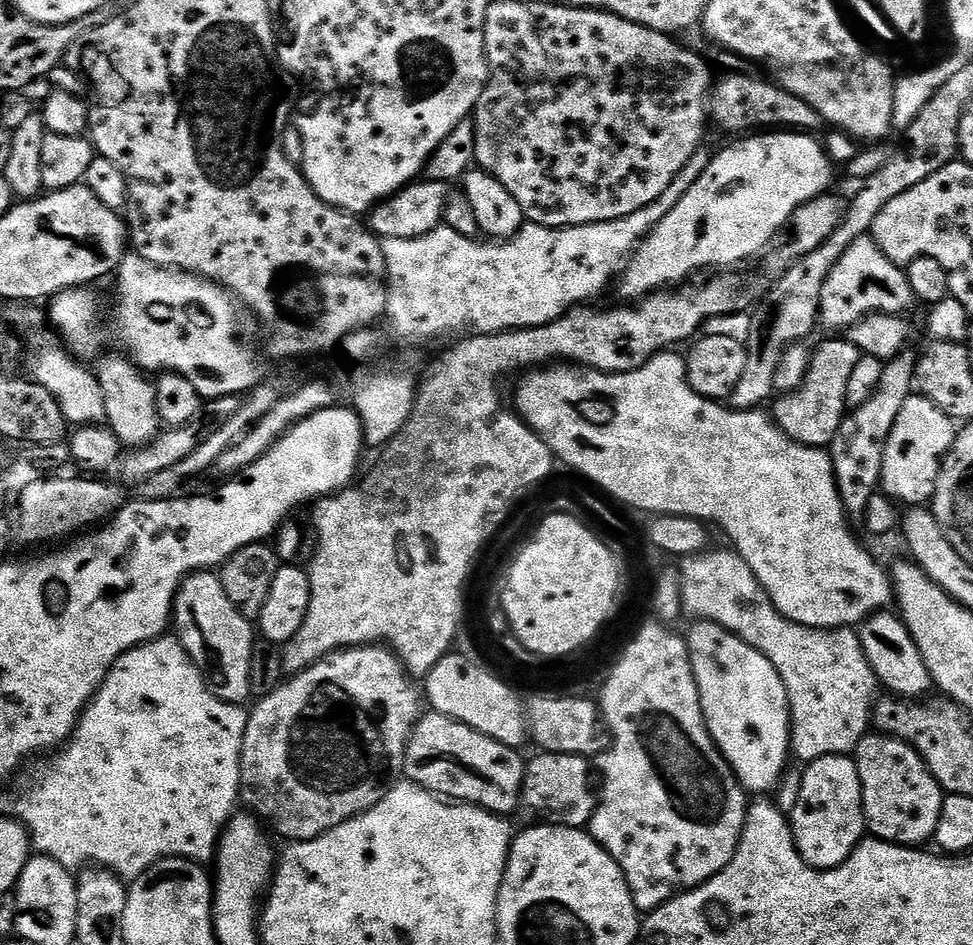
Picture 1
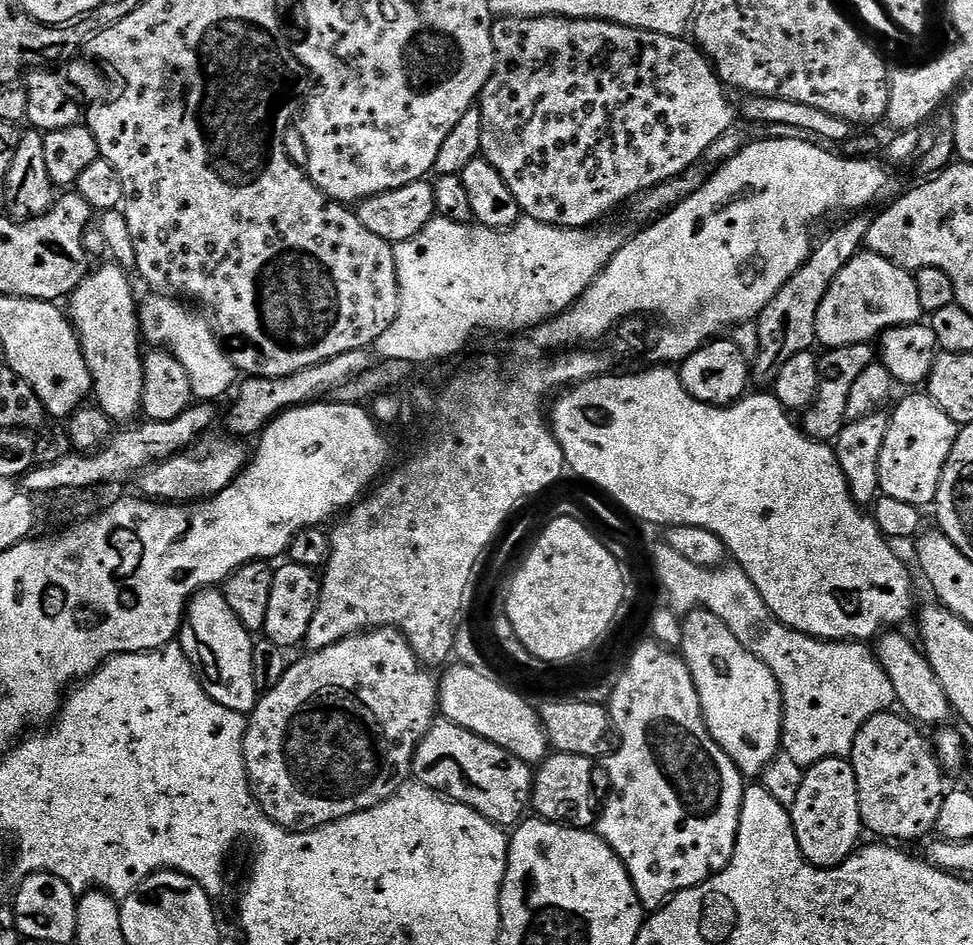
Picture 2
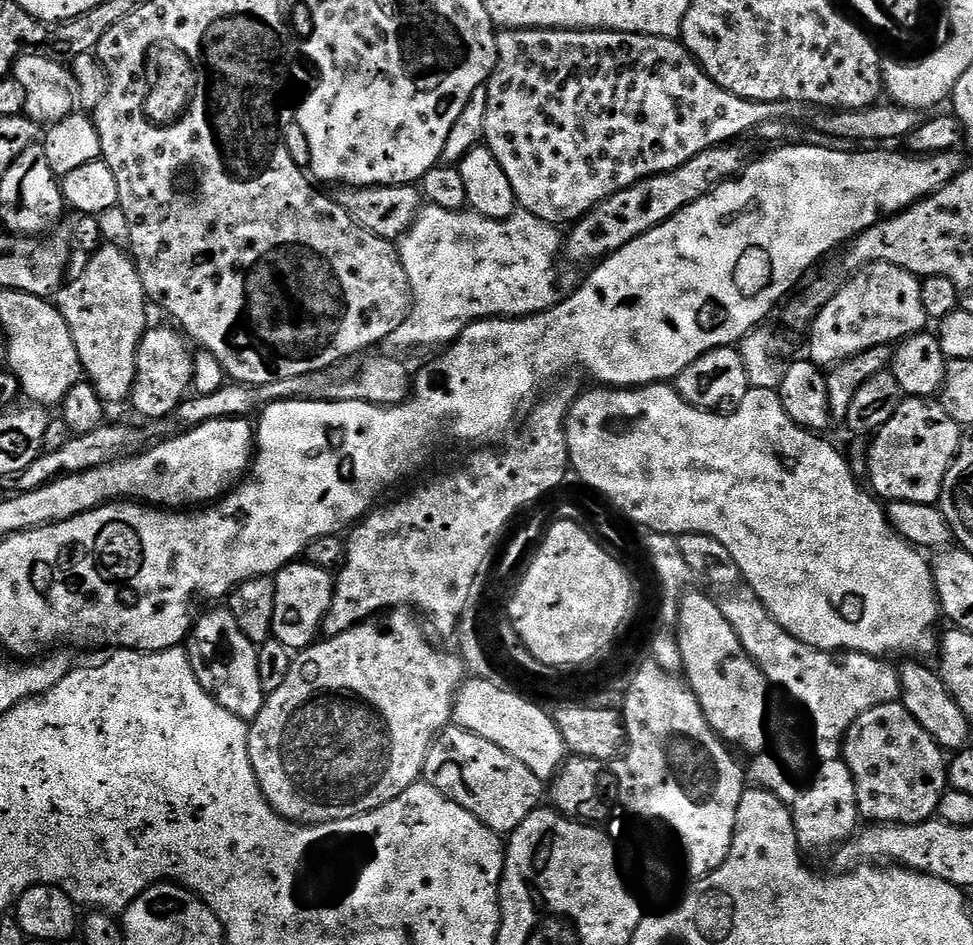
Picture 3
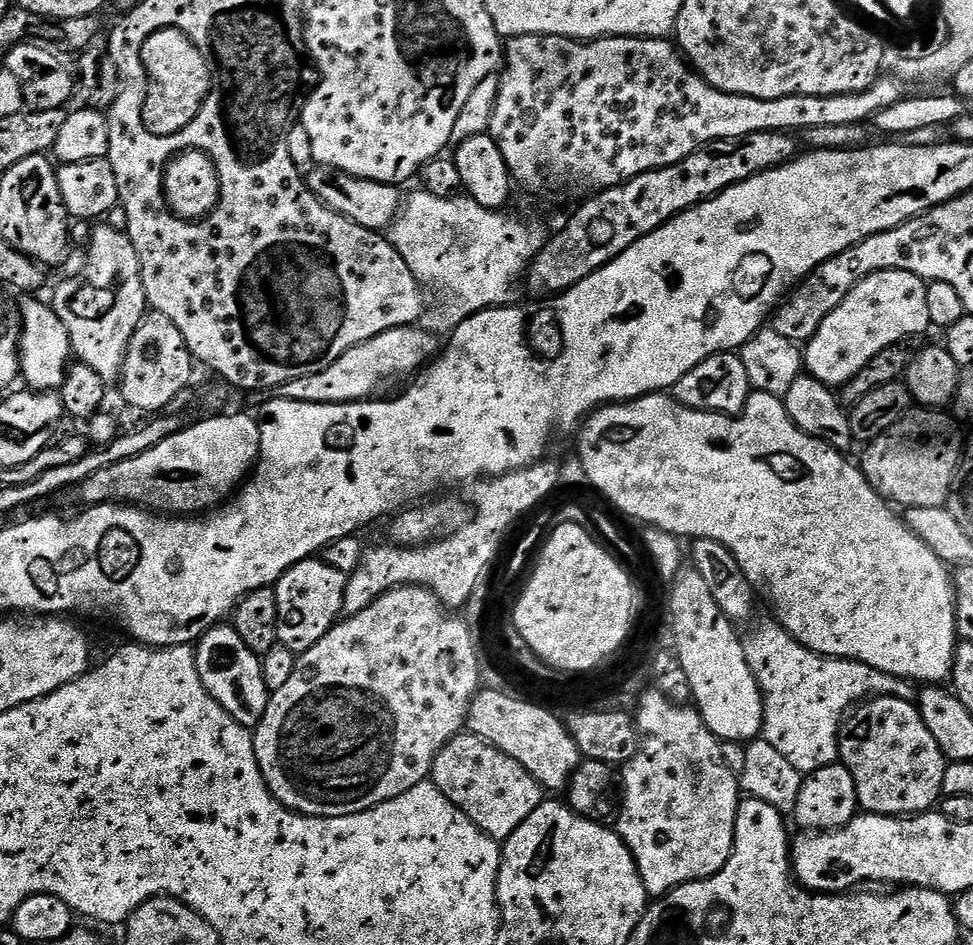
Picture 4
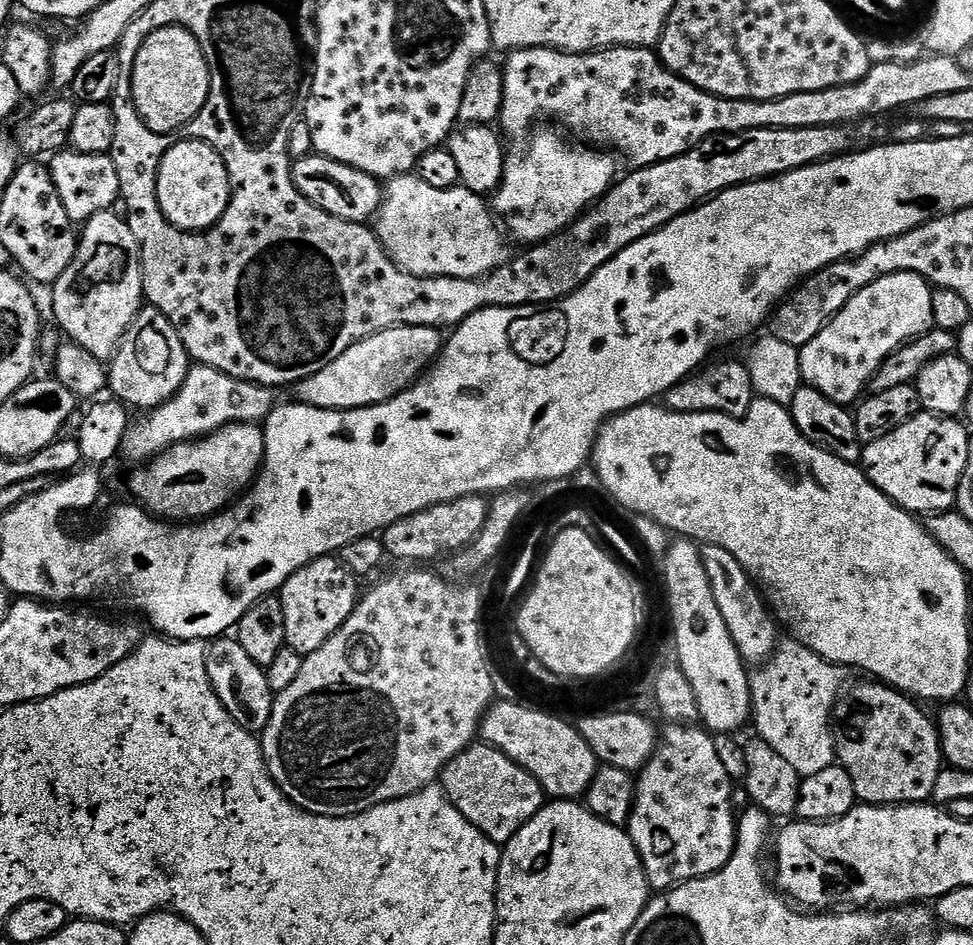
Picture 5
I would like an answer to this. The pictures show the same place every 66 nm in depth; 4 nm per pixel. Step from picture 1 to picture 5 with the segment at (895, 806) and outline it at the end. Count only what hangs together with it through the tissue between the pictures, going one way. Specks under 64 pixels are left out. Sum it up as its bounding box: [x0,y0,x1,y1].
[834,682,945,804]

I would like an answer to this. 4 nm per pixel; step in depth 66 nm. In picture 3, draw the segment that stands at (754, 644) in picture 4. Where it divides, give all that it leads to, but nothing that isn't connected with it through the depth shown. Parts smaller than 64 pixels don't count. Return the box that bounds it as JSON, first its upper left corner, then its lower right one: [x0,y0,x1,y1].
[720,590,901,765]

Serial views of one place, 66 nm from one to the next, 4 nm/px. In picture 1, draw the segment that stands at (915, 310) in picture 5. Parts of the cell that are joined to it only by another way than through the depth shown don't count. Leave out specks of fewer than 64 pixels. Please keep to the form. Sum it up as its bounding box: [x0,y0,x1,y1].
[819,235,914,330]

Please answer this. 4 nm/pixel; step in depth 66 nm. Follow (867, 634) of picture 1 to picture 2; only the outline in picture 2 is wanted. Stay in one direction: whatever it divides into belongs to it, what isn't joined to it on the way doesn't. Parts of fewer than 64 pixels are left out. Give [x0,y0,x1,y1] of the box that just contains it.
[874,630,954,725]

